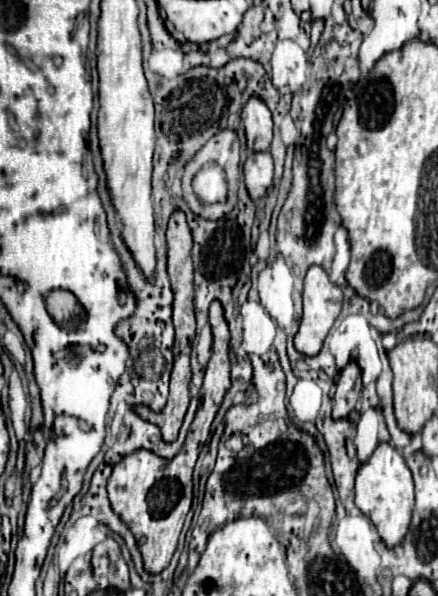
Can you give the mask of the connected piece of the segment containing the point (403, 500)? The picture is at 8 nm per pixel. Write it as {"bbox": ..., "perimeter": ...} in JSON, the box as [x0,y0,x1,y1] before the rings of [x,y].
{"bbox":[355,443,415,549],"perimeter":[[[381,443],[375,449],[373,457],[359,467],[357,481],[355,481],[355,505],[373,521],[381,541],[389,549],[393,549],[395,545],[403,543],[409,531],[413,503],[415,503],[413,477],[409,467],[405,465],[403,455],[397,449],[393,449],[391,443]]]}

